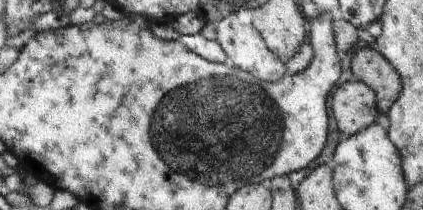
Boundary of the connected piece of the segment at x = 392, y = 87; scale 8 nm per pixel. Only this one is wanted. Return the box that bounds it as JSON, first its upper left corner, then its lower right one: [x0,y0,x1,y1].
[350,47,402,117]

